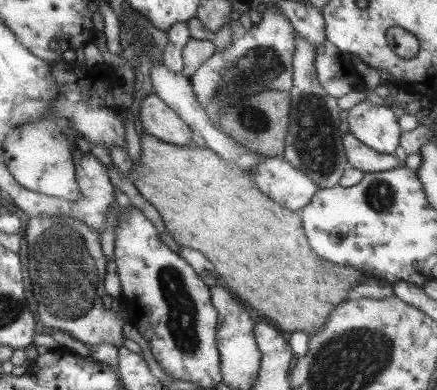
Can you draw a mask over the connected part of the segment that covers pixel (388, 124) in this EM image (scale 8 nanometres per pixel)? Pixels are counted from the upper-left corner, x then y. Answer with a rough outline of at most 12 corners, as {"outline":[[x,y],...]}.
{"outline":[[368,99],[349,108],[349,133],[394,154],[401,129],[389,108]]}

